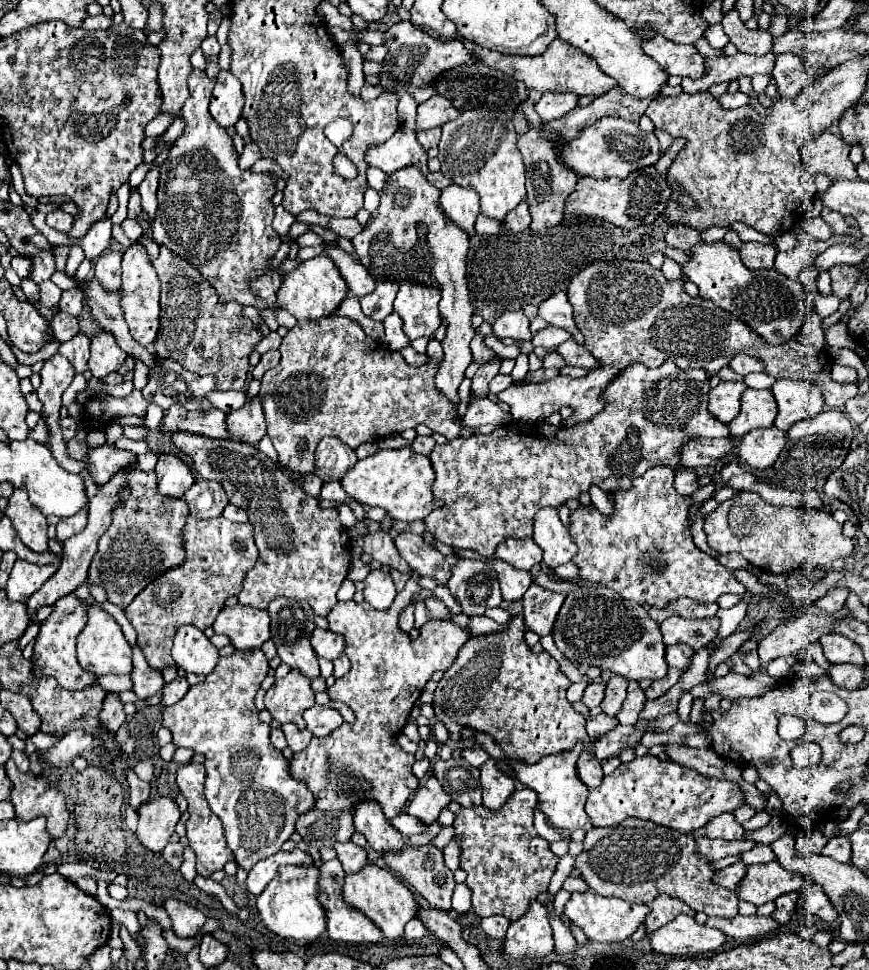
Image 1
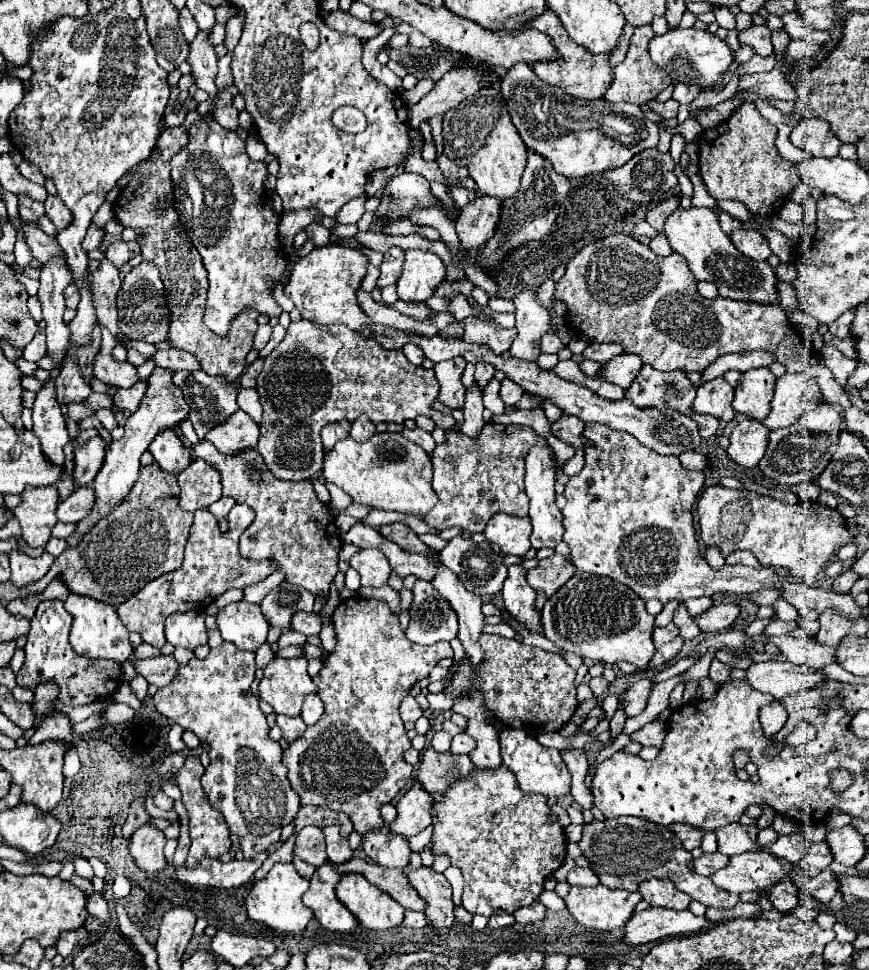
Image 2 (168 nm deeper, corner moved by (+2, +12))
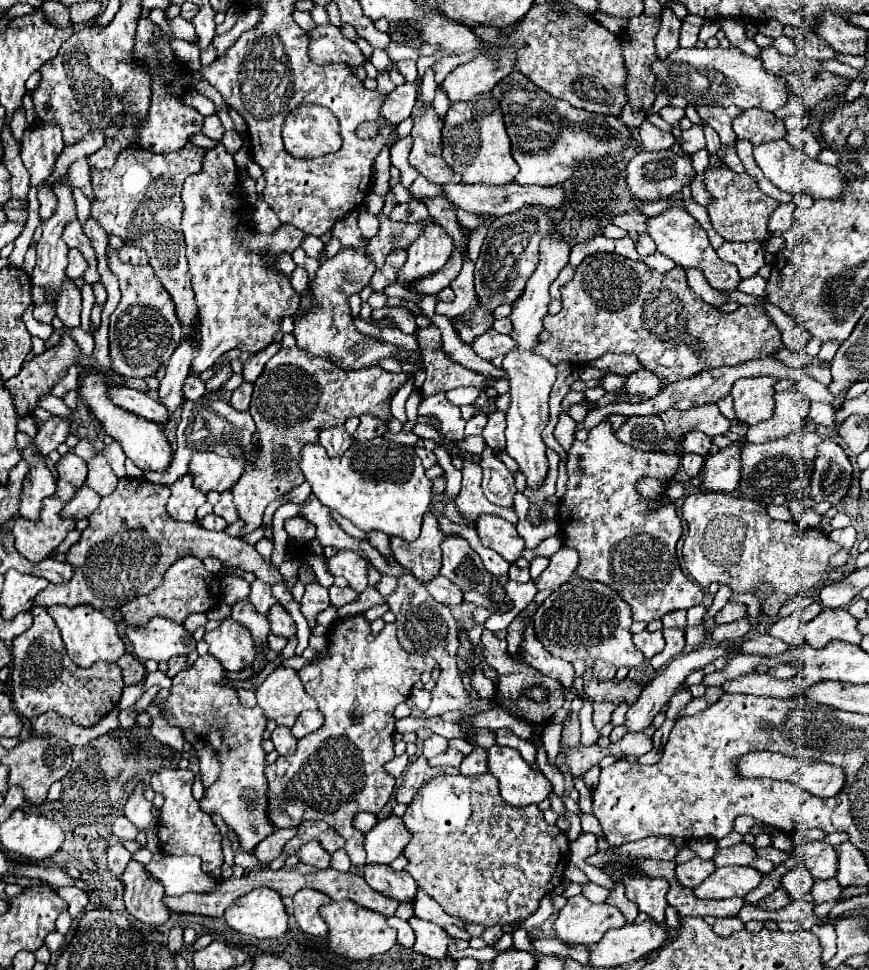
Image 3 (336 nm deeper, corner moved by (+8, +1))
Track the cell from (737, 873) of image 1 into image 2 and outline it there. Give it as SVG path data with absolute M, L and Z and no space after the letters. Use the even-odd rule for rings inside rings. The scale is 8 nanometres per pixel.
M714 852L714 854L702 854L700 858L694 860L694 870L696 870L696 874L710 876L710 874L718 872L720 868L724 868L728 864L728 860L730 860L728 856L718 854L718 852Z

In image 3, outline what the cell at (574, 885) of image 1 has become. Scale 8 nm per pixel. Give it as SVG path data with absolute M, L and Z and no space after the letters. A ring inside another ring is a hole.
M588 881L588 883L582 885L582 895L588 897L590 901L594 901L594 903L602 903L602 901L606 901L606 897L608 897L608 889L604 889L604 887Z

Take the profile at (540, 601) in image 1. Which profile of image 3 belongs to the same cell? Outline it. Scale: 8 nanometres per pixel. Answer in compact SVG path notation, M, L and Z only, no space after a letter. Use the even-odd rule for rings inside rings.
M562 547L558 553L554 553L550 557L550 565L534 581L536 589L538 591L542 591L542 589L556 591L560 585L564 585L566 581L570 581L570 577L574 575L576 567L578 567L578 553L574 549Z

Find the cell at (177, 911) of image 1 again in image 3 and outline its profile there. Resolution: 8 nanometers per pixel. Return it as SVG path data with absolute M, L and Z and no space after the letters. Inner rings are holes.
M174 927L172 931L170 931L170 939L168 939L168 951L170 953L176 953L176 951L180 951L182 949L182 945L184 945L184 939L182 939L182 927Z

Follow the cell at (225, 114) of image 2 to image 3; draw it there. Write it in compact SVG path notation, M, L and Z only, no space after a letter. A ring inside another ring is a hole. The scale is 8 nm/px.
M226 131L222 137L222 143L228 153L236 153L242 147L242 137L236 131Z

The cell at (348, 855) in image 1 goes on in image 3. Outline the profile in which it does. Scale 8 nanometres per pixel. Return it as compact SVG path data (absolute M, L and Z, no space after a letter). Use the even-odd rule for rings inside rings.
M310 841L306 843L300 851L298 857L302 863L310 863L316 869L326 869L330 867L330 853L326 853L326 849L322 849L320 841Z

